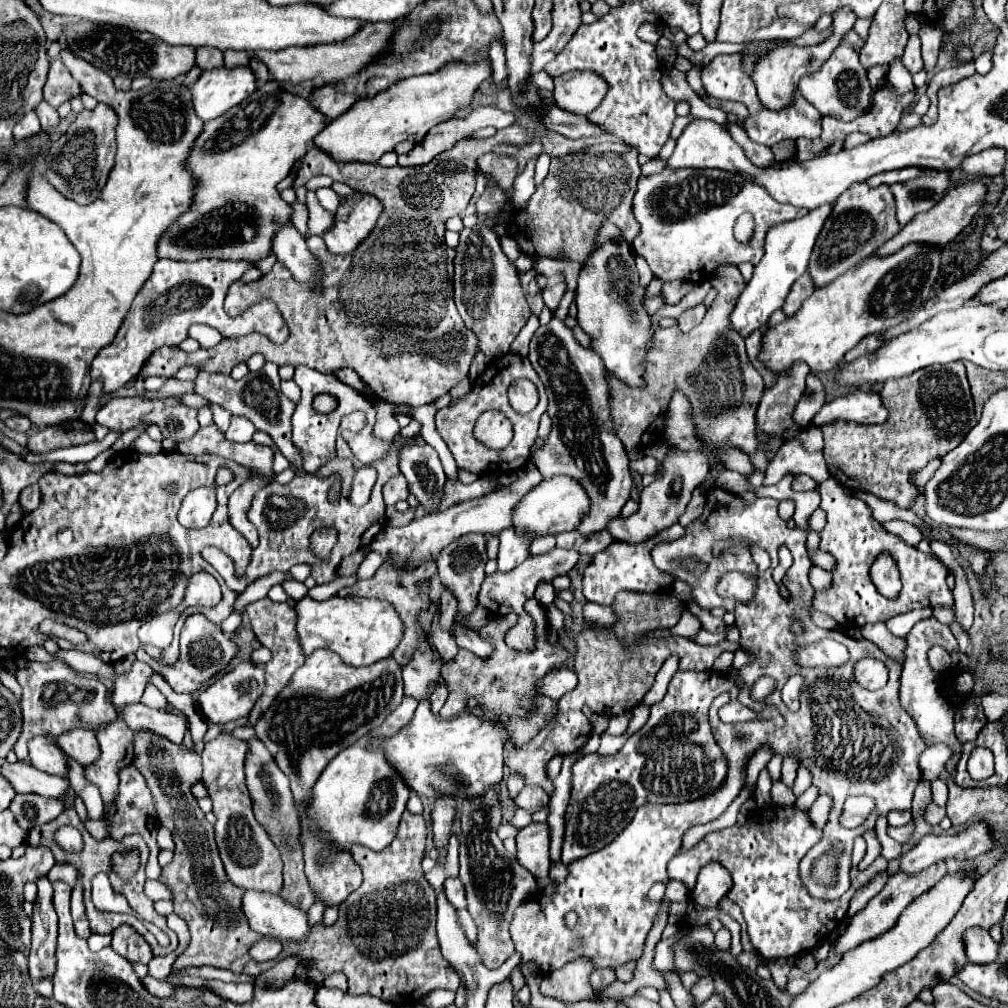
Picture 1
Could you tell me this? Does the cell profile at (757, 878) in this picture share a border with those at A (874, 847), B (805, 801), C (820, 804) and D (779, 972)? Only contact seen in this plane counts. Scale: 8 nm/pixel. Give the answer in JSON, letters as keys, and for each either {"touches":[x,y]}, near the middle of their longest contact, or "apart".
{"A":{"touches":[864,854]},"B":{"touches":[799,809]},"C":{"touches":[811,823]},"D":{"touches":[780,957]}}

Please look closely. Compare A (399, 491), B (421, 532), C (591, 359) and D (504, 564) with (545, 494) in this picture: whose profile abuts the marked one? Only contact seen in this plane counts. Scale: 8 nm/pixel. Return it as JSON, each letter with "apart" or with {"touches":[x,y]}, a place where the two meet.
{"A":"apart","B":{"touches":[522,498]},"C":{"touches":[583,490]},"D":{"touches":[520,533]}}

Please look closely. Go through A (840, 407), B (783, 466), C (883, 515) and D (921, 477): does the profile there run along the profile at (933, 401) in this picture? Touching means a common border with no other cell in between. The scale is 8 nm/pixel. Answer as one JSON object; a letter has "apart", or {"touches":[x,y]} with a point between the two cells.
{"A":{"touches":[864,423]},"B":{"touches":[826,463]},"C":{"touches":[880,498]},"D":{"touches":[928,462]}}

